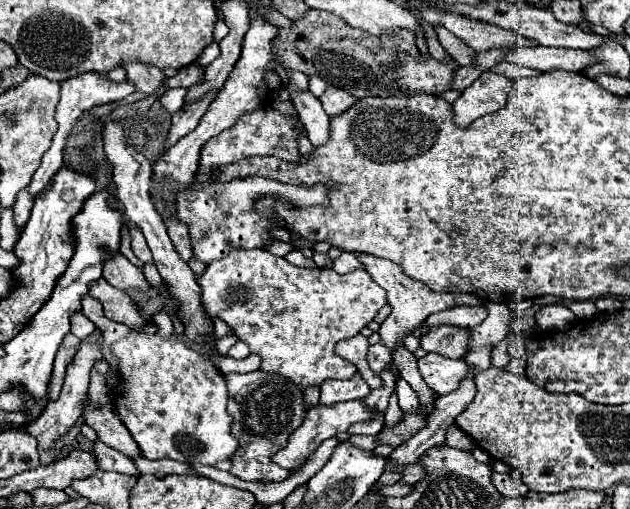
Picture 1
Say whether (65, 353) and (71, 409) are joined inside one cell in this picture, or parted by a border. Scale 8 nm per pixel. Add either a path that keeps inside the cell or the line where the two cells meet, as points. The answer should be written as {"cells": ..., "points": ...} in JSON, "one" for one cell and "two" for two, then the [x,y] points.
{"cells":"two","points":[[48,401],[54,401],[61,393],[66,367],[74,358],[82,341]]}

